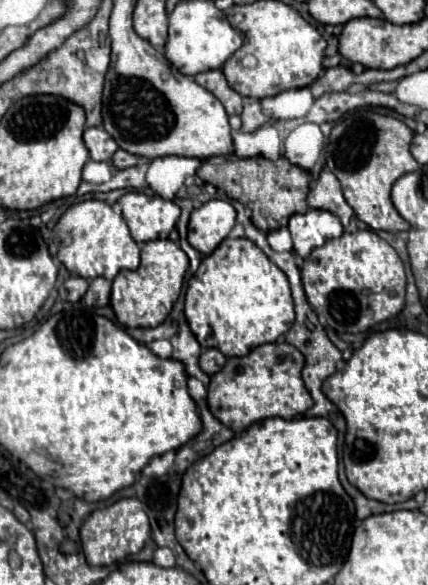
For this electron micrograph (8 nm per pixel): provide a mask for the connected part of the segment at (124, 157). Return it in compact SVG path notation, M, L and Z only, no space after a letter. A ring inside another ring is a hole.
M117 150L117 154L113 156L113 164L115 164L115 168L119 168L119 170L137 166L137 162L139 162L139 156L137 156L137 154L131 154L131 152L127 152L127 150Z

